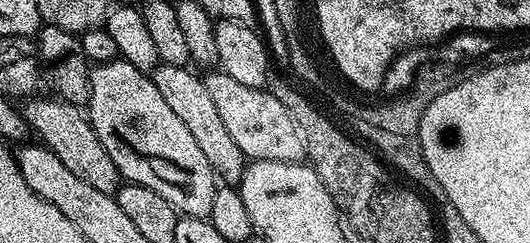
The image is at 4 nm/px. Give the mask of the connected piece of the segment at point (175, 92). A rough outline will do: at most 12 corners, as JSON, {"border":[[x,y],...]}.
{"border":[[160,64],[161,99],[193,134],[216,178],[238,183],[243,152],[203,77]]}

